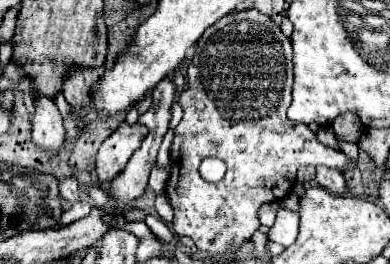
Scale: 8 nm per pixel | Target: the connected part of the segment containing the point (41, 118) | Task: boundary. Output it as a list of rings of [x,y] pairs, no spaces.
[[[42,97],[42,101],[36,101],[34,107],[32,141],[50,153],[56,153],[64,141],[62,115],[50,97]]]

